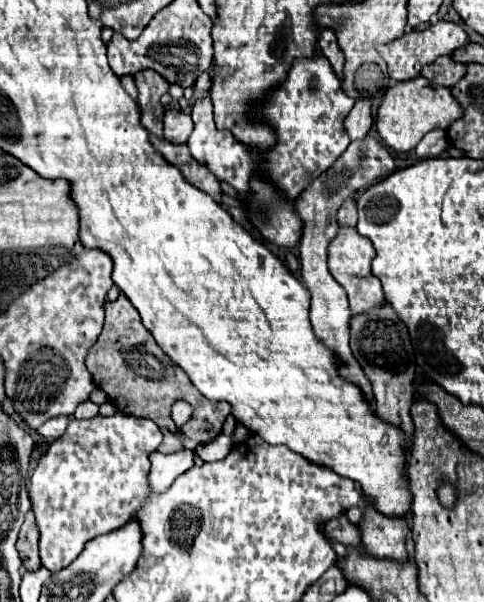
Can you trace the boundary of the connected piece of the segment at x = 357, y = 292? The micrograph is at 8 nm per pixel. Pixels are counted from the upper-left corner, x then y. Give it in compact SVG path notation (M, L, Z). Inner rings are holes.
M340 228L336 238L328 246L328 268L330 268L330 274L346 290L352 312L366 312L366 310L374 308L374 304L384 304L382 284L370 270L370 264L372 264L374 256L376 256L374 254L374 246L370 244L370 240L360 236L356 228Z

